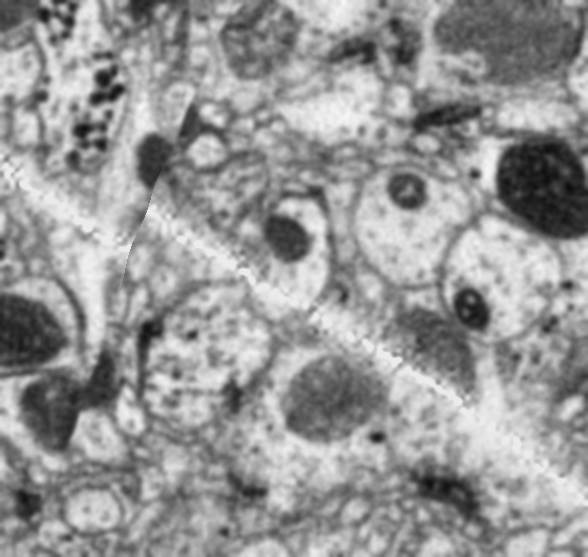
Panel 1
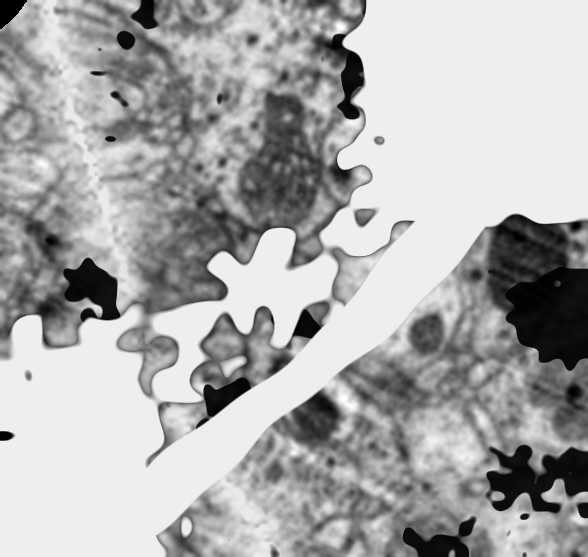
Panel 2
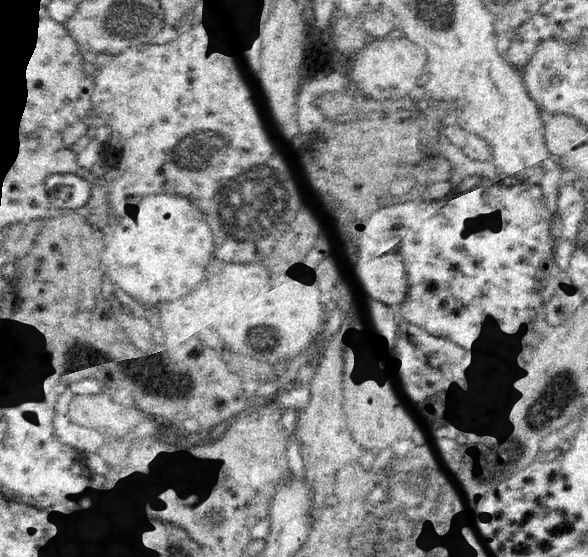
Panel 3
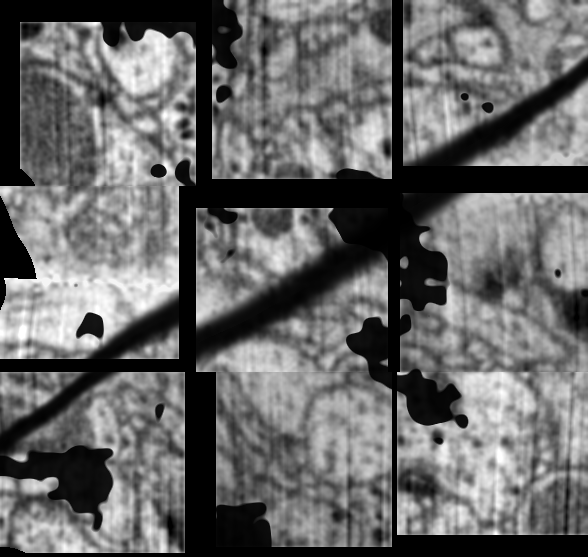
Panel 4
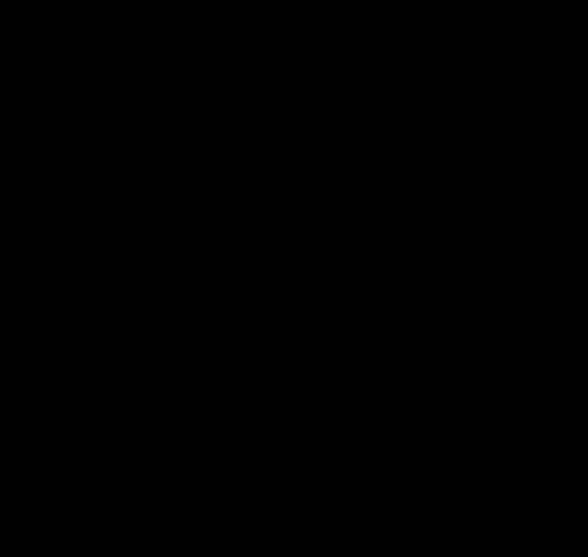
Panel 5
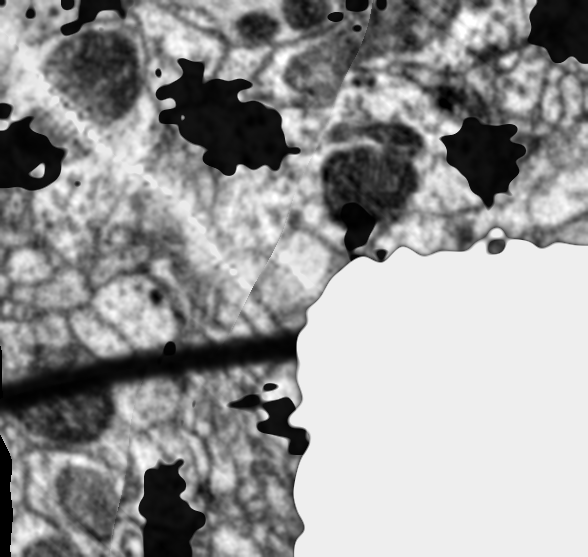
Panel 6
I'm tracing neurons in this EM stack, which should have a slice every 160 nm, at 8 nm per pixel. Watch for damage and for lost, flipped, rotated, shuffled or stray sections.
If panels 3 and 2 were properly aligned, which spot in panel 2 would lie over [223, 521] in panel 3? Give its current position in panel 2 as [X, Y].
[570, 431]

